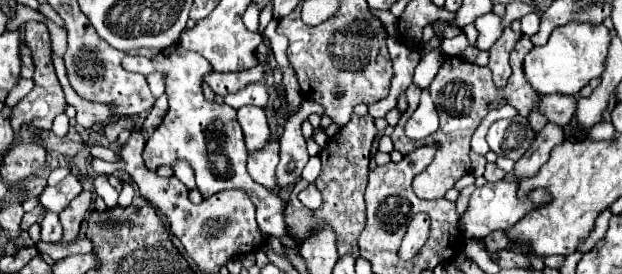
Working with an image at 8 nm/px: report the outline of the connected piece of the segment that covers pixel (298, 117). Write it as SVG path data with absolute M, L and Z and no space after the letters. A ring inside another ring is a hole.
M305 98L301 102L298 114L294 114L284 126L284 134L280 138L280 164L276 168L276 178L280 188L292 186L300 178L300 172L310 158L306 152L306 140L300 132L300 126L312 113L323 116L324 108Z

